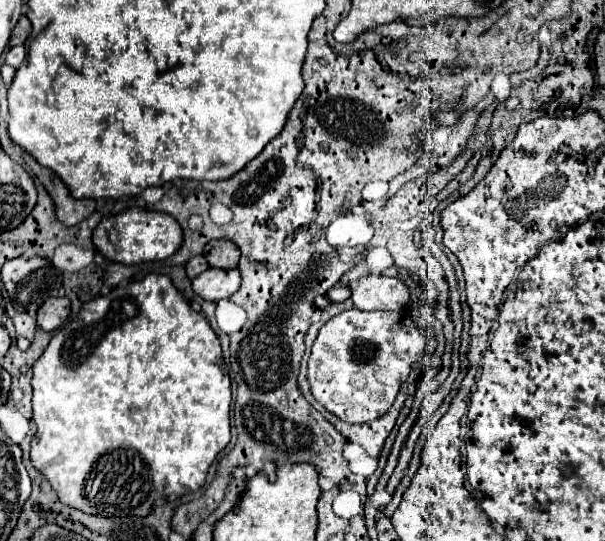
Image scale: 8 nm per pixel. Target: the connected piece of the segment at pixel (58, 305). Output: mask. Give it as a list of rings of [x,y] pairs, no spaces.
[[[57,297],[51,301],[45,301],[45,305],[37,313],[37,323],[43,331],[55,331],[61,329],[71,313],[71,301],[67,297]]]

